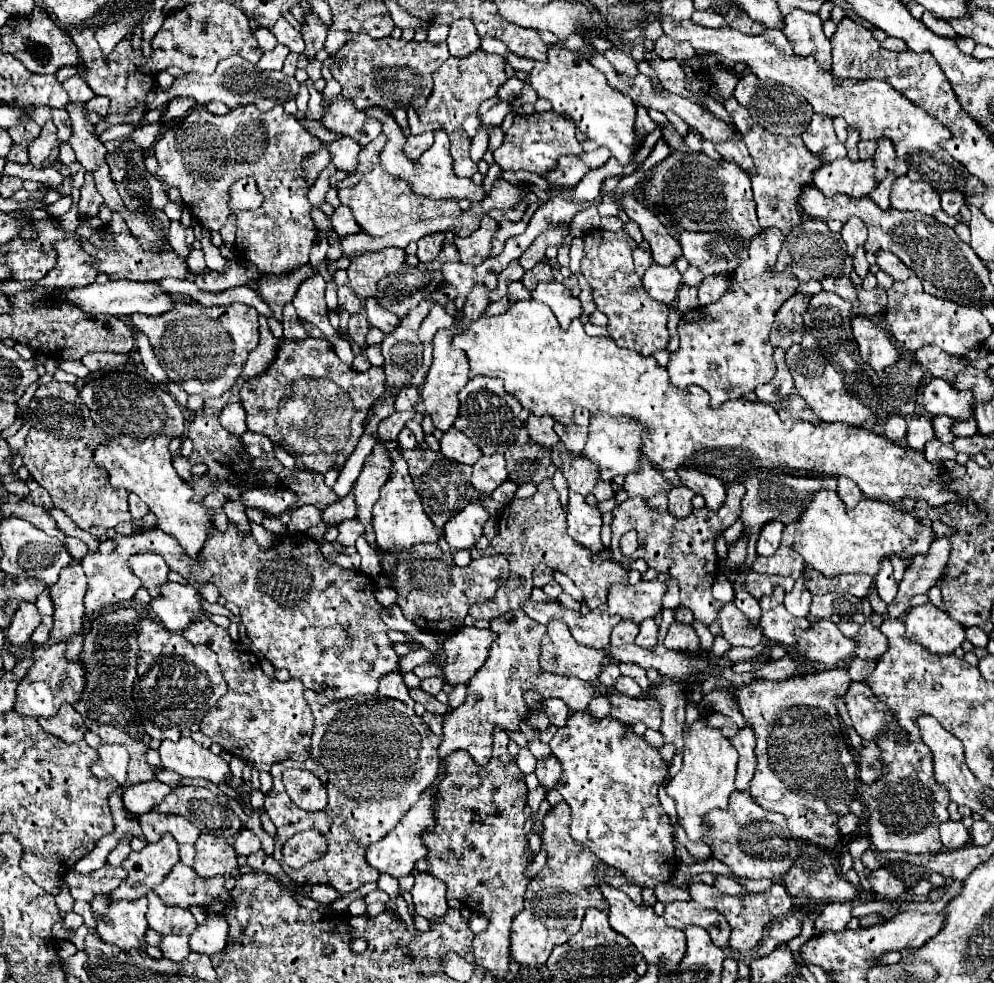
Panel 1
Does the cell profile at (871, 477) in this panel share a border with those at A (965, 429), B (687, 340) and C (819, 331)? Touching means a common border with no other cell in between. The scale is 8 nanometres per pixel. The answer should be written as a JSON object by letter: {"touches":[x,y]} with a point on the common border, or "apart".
{"A":"apart","B":{"touches":[699,387]},"C":{"touches":[841,422]}}

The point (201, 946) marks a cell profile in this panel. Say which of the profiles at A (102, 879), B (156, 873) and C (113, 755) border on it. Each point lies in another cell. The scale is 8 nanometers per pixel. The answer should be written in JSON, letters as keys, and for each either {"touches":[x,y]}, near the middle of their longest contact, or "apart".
{"A":"apart","B":"apart","C":"apart"}

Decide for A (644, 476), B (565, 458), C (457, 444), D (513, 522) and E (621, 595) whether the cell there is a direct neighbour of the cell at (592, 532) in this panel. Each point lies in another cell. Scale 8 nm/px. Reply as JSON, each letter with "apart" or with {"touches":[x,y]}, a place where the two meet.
{"A":"apart","B":{"touches":[577,492]},"C":"apart","D":{"touches":[574,539]},"E":"apart"}

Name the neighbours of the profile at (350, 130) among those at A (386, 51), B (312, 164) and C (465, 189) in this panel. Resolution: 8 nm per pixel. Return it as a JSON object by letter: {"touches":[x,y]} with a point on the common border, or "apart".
{"A":{"touches":[352,104]},"B":"apart","C":{"touches":[377,119]}}

